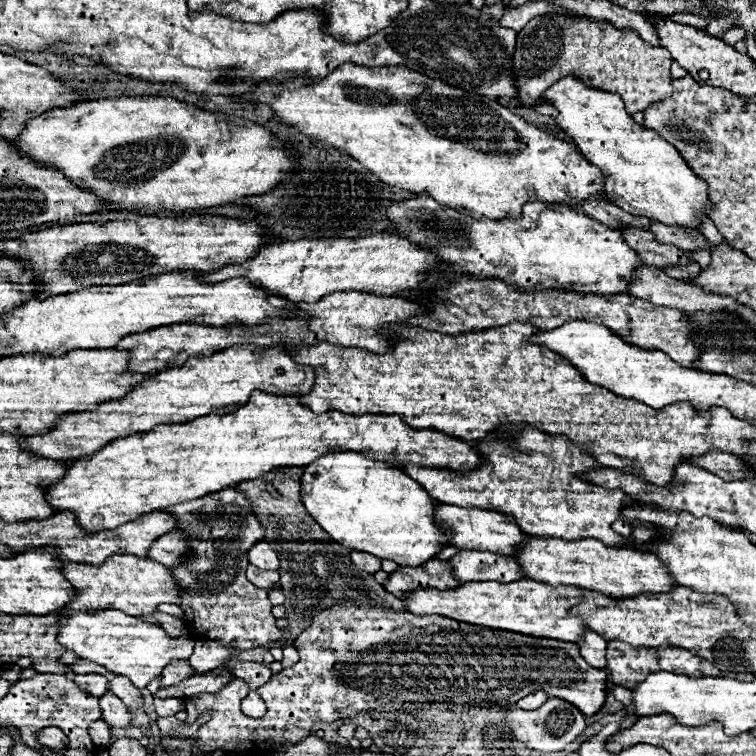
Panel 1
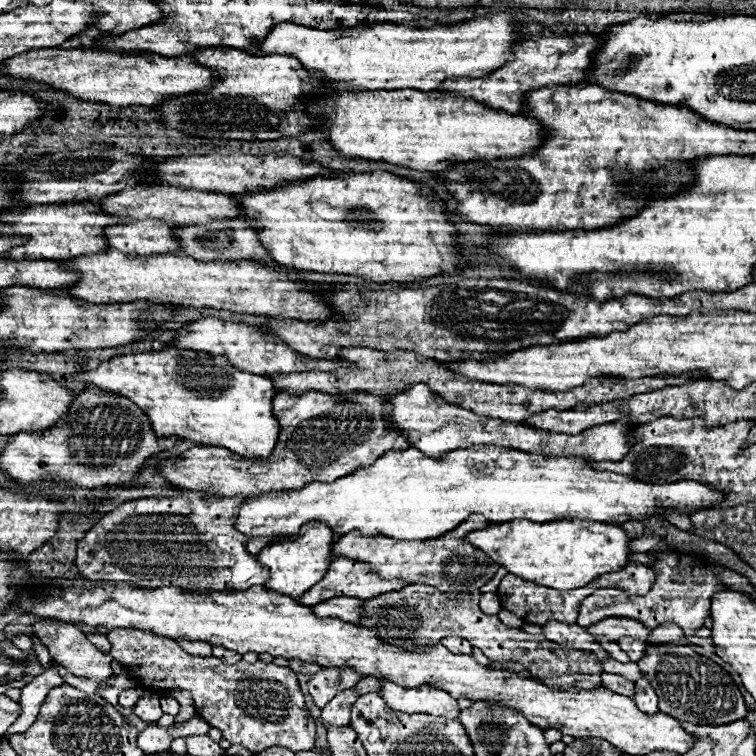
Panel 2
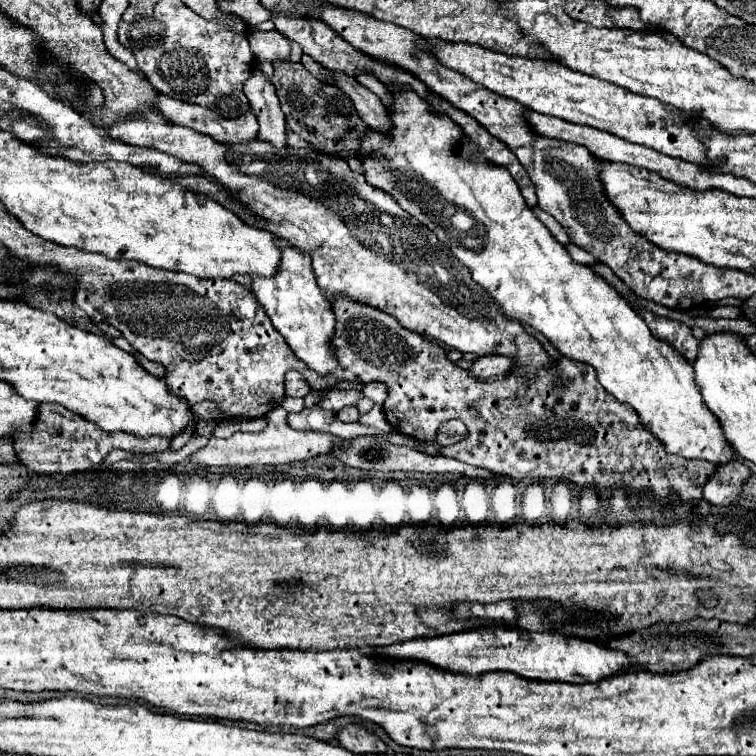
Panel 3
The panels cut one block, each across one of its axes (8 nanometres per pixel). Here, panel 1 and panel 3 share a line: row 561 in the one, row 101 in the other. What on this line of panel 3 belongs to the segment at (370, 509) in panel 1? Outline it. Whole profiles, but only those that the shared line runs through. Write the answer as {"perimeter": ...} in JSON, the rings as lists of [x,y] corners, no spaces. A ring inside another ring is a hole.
{"perimeter":[[[394,84],[392,88],[392,104],[386,106],[392,122],[390,132],[382,136],[382,132],[366,128],[362,152],[354,156],[362,164],[366,182],[390,194],[410,216],[430,228],[438,240],[446,242],[454,256],[472,272],[474,282],[490,294],[494,306],[508,320],[526,324],[544,334],[562,356],[590,364],[604,390],[616,400],[630,404],[640,416],[642,426],[664,444],[668,454],[708,460],[712,464],[728,464],[734,460],[718,418],[702,400],[692,364],[680,356],[676,348],[654,338],[642,316],[604,278],[570,258],[568,250],[528,208],[510,172],[498,168],[498,164],[486,164],[486,160],[462,160],[462,156],[454,152],[454,144],[462,140],[462,128],[458,128],[454,120],[442,112],[434,112],[412,88],[404,84]]]}

